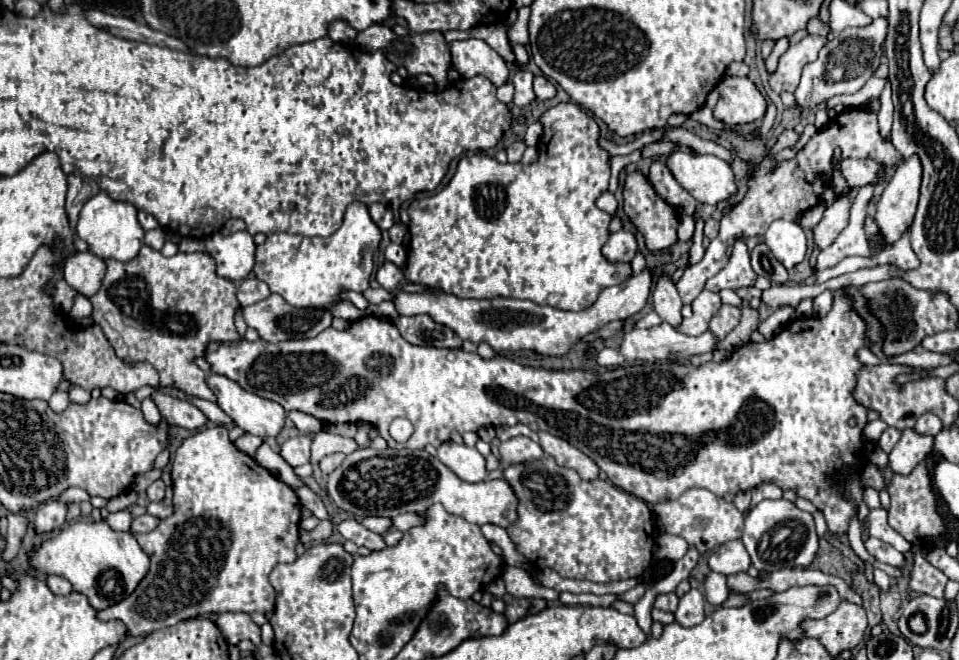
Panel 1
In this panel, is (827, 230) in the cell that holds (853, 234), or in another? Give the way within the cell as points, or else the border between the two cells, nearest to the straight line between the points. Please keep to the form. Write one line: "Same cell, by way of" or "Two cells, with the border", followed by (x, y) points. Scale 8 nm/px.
Two cells, with the border (821, 250), (831, 246), (837, 239), (837, 236), (847, 227), (851, 206), (857, 197), (858, 189)

